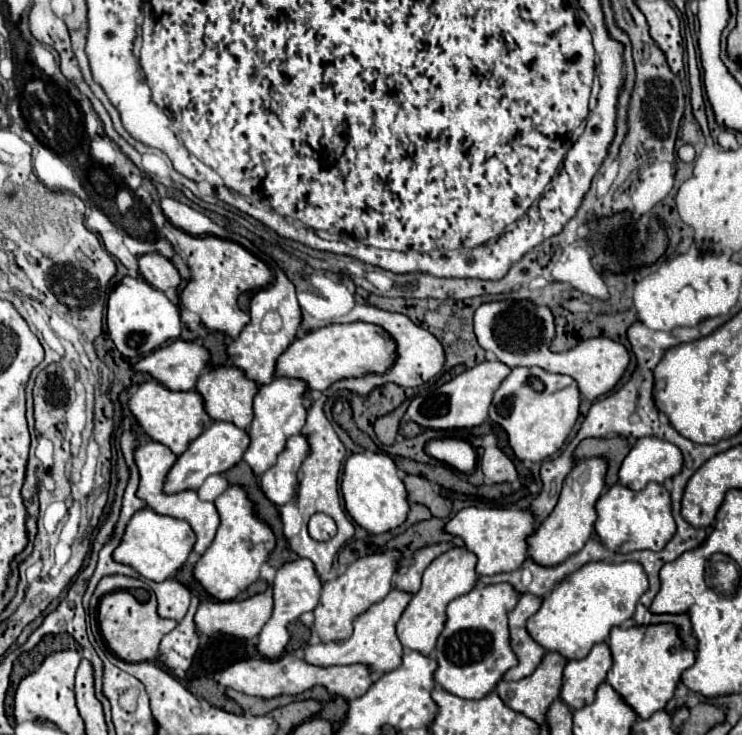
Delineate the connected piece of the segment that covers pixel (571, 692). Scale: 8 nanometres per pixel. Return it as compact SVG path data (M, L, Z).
M606 642L596 644L592 652L582 660L570 660L564 668L564 684L560 698L566 700L568 708L578 710L594 702L598 686L606 680L612 668L612 654Z

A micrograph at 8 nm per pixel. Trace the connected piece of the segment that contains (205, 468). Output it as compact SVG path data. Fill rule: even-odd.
M212 422L210 428L206 428L190 446L188 450L178 456L176 464L172 466L172 470L168 472L168 478L166 478L166 486L164 490L168 494L174 494L174 492L182 492L182 490L198 490L202 486L202 482L210 476L210 474L222 474L226 470L230 470L232 466L236 466L246 448L250 446L250 436L246 430L234 426L232 422Z

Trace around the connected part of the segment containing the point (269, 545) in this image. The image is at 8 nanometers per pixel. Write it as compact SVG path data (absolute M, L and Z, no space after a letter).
M230 486L214 500L214 506L220 514L220 528L216 532L214 542L196 562L194 578L206 588L210 596L224 602L234 600L238 592L246 590L252 582L258 580L260 566L268 560L270 552L274 550L276 538L272 528L256 514L254 502L248 498L248 492L242 486Z

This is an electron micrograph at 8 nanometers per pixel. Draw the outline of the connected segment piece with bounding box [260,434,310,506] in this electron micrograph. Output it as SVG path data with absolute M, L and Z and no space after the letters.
M304 434L290 436L286 442L286 448L278 456L278 462L262 474L260 478L262 492L276 506L286 504L294 496L294 490L298 484L296 476L308 454L310 454L310 444L306 436Z

